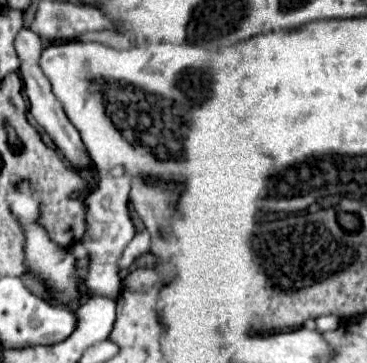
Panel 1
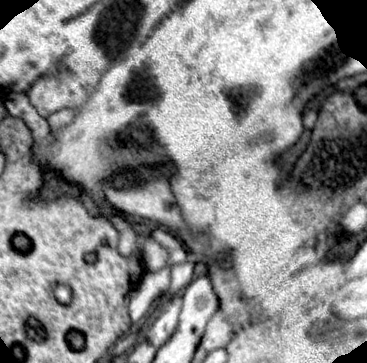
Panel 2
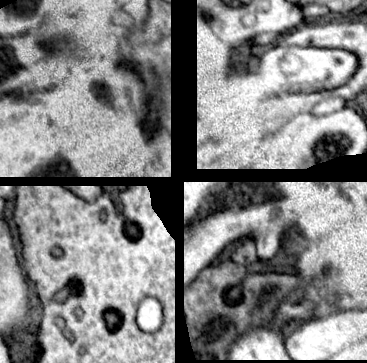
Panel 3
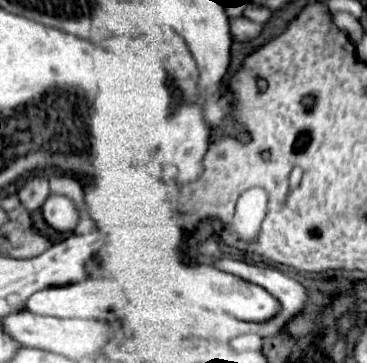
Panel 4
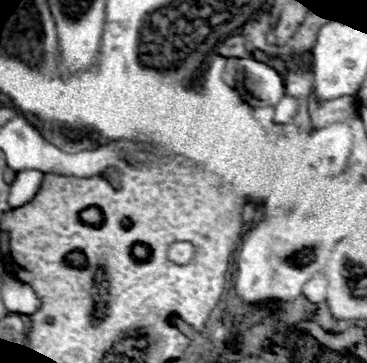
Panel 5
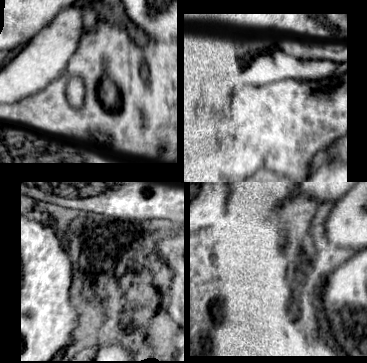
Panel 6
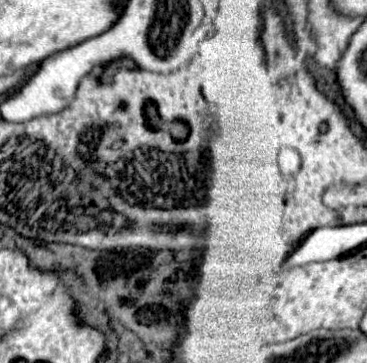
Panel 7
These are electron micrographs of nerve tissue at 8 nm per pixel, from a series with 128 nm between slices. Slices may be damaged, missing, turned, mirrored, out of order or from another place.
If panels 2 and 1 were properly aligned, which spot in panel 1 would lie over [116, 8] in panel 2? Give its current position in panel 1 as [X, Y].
[230, 0]

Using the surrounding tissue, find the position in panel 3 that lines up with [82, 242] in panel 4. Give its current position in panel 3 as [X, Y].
[302, 274]

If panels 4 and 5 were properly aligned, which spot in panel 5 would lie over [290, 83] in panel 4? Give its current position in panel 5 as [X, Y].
[60, 237]

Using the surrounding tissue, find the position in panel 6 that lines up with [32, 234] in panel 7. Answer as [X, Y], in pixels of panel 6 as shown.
[59, 197]

